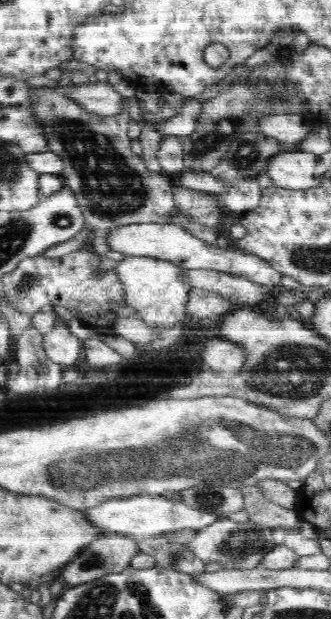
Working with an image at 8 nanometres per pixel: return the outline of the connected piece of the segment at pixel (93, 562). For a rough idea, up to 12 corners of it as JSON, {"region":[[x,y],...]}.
{"region":[[104,534],[58,579],[65,588],[123,573],[141,550],[134,537]]}

